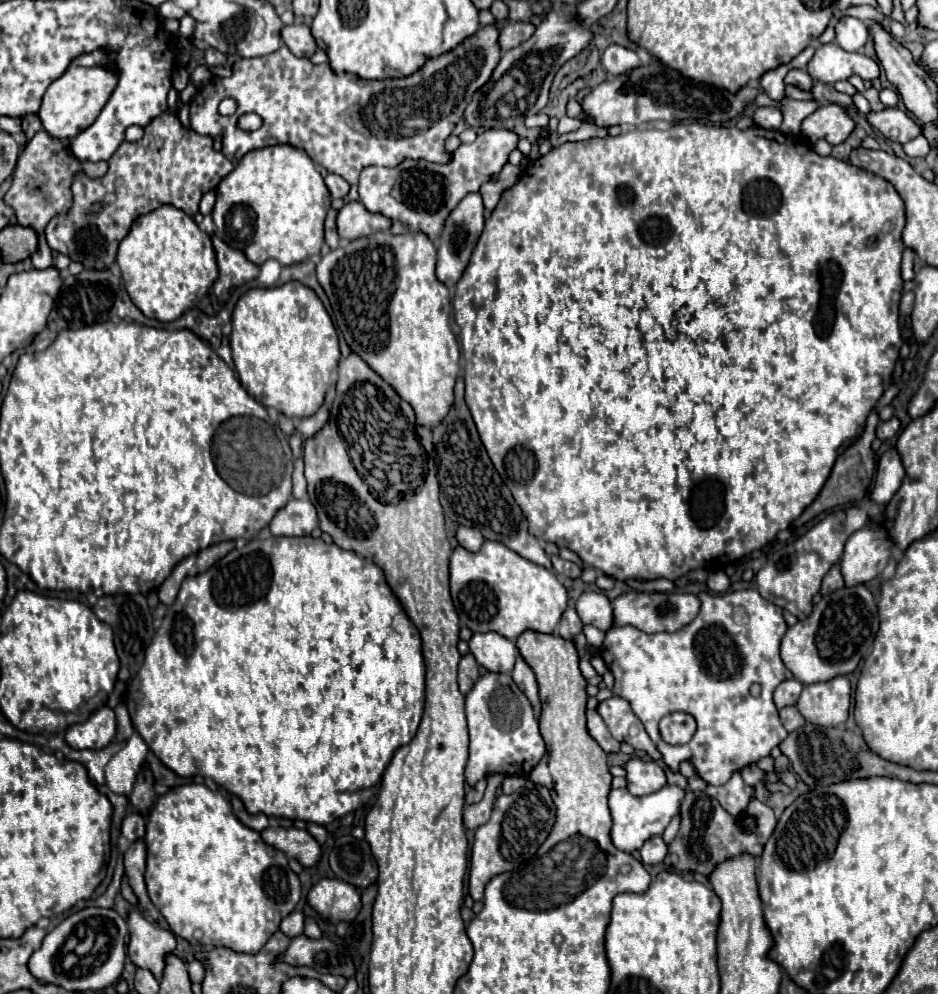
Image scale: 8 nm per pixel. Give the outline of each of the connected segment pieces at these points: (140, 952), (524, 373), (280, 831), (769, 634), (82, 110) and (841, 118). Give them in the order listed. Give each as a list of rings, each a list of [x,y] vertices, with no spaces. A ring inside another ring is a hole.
[[[130,912],[128,916],[128,956],[138,968],[150,970],[156,978],[162,976],[164,958],[176,946],[176,936],[168,930],[156,928],[140,912]]]
[[[706,124],[674,126],[672,130],[656,130],[656,128],[630,130],[620,136],[590,138],[584,142],[562,144],[552,148],[546,156],[540,156],[536,164],[524,170],[518,182],[502,194],[492,216],[486,220],[484,232],[472,252],[470,264],[464,270],[460,282],[456,284],[456,294],[452,302],[454,318],[456,324],[460,326],[460,346],[464,354],[466,404],[472,412],[478,434],[494,468],[502,476],[504,484],[510,488],[524,516],[528,518],[530,532],[540,540],[554,542],[560,548],[570,548],[586,564],[594,566],[596,570],[616,580],[626,580],[626,578],[676,580],[700,566],[716,566],[716,564],[718,568],[726,566],[728,562],[740,560],[742,556],[760,550],[764,544],[774,540],[780,530],[786,530],[804,512],[804,508],[812,504],[812,500],[822,490],[826,478],[830,476],[834,460],[844,448],[848,448],[852,442],[858,440],[870,410],[876,406],[882,392],[892,384],[892,370],[902,344],[900,324],[898,324],[898,304],[904,286],[900,276],[900,260],[904,250],[902,230],[904,230],[904,202],[890,182],[850,162],[842,162],[834,156],[820,156],[814,152],[814,148],[808,142],[786,136],[778,130],[764,130],[756,126],[740,130],[736,126],[724,128],[724,126],[706,126]],[[874,236],[878,240],[874,246],[870,246]]]
[[[264,828],[262,840],[290,858],[298,858],[304,866],[312,866],[320,860],[320,846],[318,842],[300,828]]]
[[[756,588],[724,594],[700,592],[698,600],[698,616],[676,632],[646,634],[634,626],[612,626],[606,632],[600,654],[614,674],[614,694],[630,702],[632,712],[644,724],[648,736],[662,752],[668,768],[672,772],[678,772],[678,764],[682,760],[688,760],[708,784],[720,786],[736,770],[742,770],[744,766],[768,756],[770,750],[788,736],[788,732],[778,732],[778,728],[774,728],[774,712],[778,712],[778,708],[772,700],[776,686],[782,680],[792,678],[792,672],[780,658],[780,640],[786,634],[788,626],[782,618],[782,610],[776,604],[764,600]],[[752,684],[762,686],[760,696],[750,694]],[[678,710],[692,714],[698,722],[698,730],[688,744],[672,746],[662,740],[658,722],[662,716]]]
[[[106,50],[80,54],[70,62],[66,72],[48,86],[44,94],[44,100],[38,112],[44,130],[50,136],[60,140],[70,140],[78,136],[84,128],[88,128],[96,120],[96,116],[108,102],[110,94],[114,92],[116,84],[118,84],[118,70],[112,66],[110,54]]]
[[[840,104],[820,106],[802,122],[802,134],[814,144],[818,138],[828,140],[830,144],[842,144],[854,130],[854,120],[848,114],[848,108]]]

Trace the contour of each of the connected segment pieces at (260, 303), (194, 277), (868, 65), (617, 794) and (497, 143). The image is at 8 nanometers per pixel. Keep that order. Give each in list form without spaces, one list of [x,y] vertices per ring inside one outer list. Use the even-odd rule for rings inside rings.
[[[292,280],[274,288],[250,288],[240,296],[232,312],[232,334],[230,348],[234,366],[238,370],[240,382],[250,394],[258,394],[258,402],[276,408],[290,418],[312,416],[324,402],[324,394],[338,379],[338,362],[341,358],[336,328],[322,304],[322,300],[312,292],[312,288]]]
[[[170,204],[134,220],[130,232],[120,242],[116,260],[130,300],[144,316],[160,322],[172,322],[194,308],[218,278],[210,236],[198,228],[192,216]]]
[[[828,42],[816,46],[806,72],[814,80],[834,84],[838,80],[848,80],[854,74],[858,74],[862,80],[876,80],[880,76],[880,66],[864,54],[846,52],[836,42]]]
[[[664,786],[658,792],[646,796],[632,796],[626,788],[610,792],[610,812],[612,812],[612,842],[618,850],[634,852],[640,850],[642,844],[652,838],[660,836],[664,828],[670,824],[672,816],[680,810],[680,800],[684,798],[684,788],[680,786]]]
[[[486,130],[478,134],[478,138],[472,144],[460,144],[458,150],[452,156],[452,162],[448,164],[430,164],[426,160],[404,160],[402,164],[394,168],[378,168],[378,166],[368,166],[360,174],[358,182],[358,194],[360,202],[366,206],[368,212],[382,214],[390,220],[400,220],[412,230],[422,230],[428,234],[432,240],[442,232],[444,220],[448,214],[456,208],[456,204],[468,194],[468,192],[478,192],[484,182],[490,180],[492,174],[498,174],[502,166],[508,162],[508,154],[516,148],[518,136],[510,130]]]

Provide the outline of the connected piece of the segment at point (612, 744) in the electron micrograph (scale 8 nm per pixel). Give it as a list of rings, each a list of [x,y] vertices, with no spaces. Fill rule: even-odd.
[[[588,710],[588,712],[586,712],[586,718],[588,718],[588,732],[590,732],[590,736],[592,736],[606,752],[612,752],[612,754],[614,754],[614,752],[620,752],[620,742],[610,736],[610,732],[606,730],[606,724],[604,724],[604,720],[600,718],[600,714],[598,714],[596,710]]]

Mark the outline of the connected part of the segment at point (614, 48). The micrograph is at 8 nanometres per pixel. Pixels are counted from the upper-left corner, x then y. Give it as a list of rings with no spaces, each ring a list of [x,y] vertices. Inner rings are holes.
[[[610,44],[602,56],[602,64],[604,70],[612,76],[618,76],[620,72],[626,72],[630,68],[638,68],[640,66],[640,58],[636,56],[634,50],[618,46],[618,44]]]

